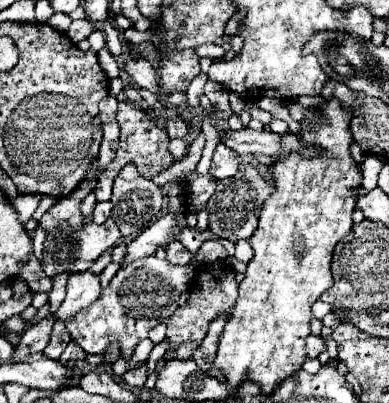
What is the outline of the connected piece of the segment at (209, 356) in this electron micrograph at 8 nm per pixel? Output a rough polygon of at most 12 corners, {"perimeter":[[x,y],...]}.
{"perimeter":[[228,316],[210,322],[208,334],[194,350],[194,360],[210,376],[224,382],[212,368],[218,340]]}

